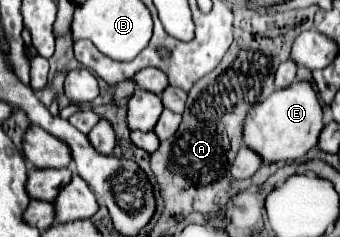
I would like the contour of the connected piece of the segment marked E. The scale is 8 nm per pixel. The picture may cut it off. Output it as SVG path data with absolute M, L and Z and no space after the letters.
M296 80L288 88L270 94L264 102L256 104L248 112L244 122L244 144L258 152L264 158L264 162L300 160L302 156L306 156L310 148L318 144L322 128L322 104L312 82Z

